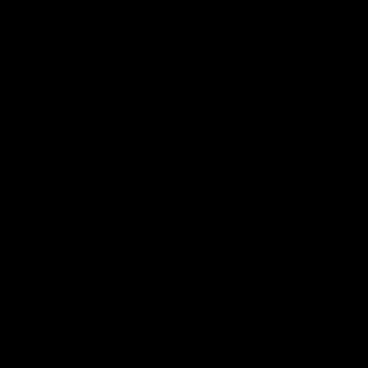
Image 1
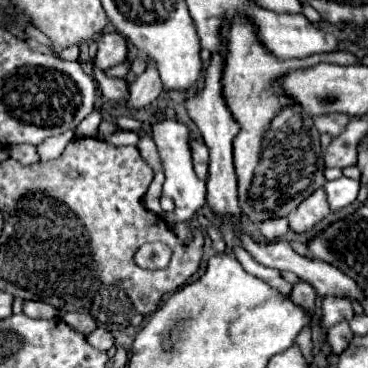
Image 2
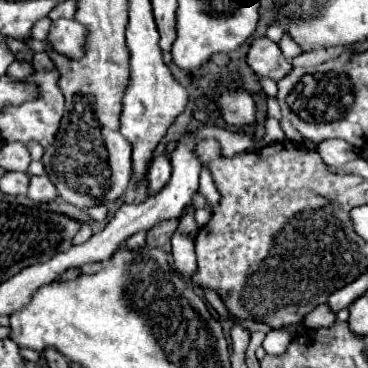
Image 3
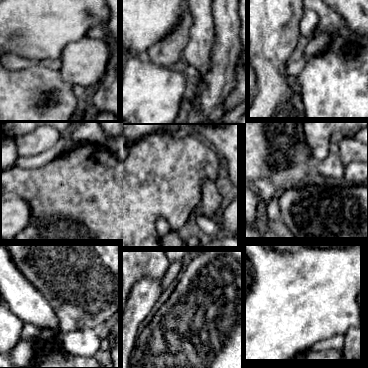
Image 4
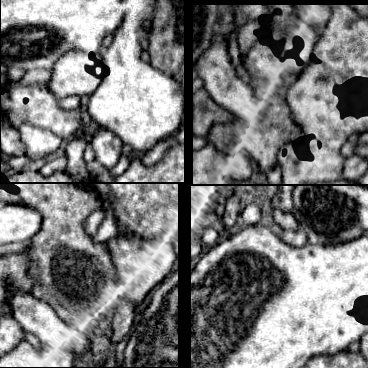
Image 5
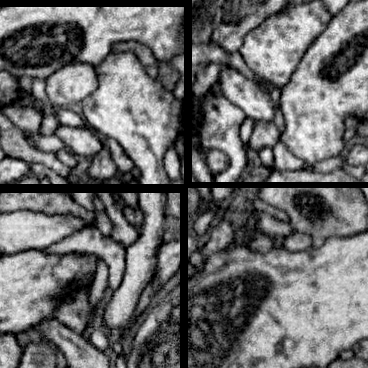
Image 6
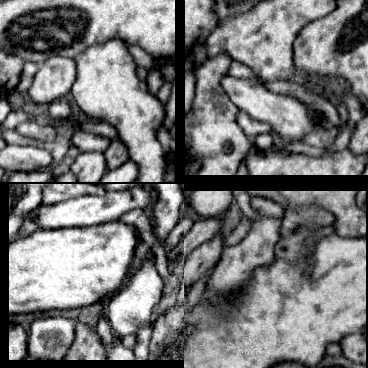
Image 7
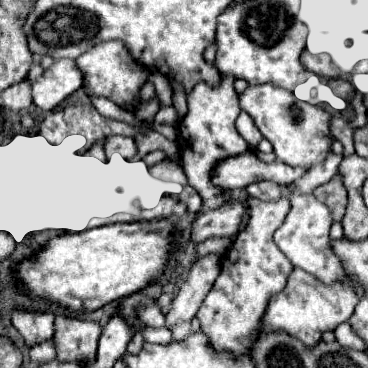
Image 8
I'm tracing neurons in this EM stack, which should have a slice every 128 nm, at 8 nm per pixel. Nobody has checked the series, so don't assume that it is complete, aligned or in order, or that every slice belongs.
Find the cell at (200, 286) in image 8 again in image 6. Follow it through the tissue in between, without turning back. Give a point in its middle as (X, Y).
(222, 236)

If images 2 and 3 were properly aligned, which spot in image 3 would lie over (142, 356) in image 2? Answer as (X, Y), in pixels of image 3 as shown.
(225, 356)

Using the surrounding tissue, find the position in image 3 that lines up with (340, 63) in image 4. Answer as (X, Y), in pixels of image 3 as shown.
(31, 69)

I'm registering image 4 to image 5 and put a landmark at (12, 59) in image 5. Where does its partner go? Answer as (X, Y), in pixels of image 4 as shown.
(8, 55)

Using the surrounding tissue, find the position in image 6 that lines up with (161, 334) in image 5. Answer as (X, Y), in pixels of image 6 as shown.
(160, 347)

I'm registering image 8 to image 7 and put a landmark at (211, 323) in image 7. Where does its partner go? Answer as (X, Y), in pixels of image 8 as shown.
(213, 317)

